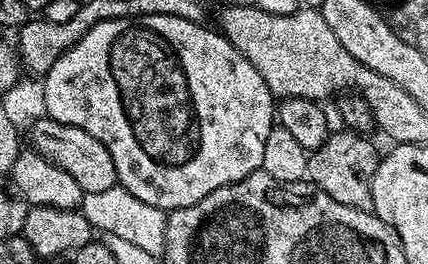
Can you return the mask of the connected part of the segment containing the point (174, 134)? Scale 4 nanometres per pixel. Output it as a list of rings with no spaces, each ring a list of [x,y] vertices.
[[[140,16],[131,19],[104,20],[90,28],[78,41],[71,45],[67,51],[52,65],[49,72],[44,76],[44,101],[46,102],[46,115],[51,119],[60,121],[64,125],[76,125],[76,129],[84,129],[84,133],[92,133],[92,137],[96,137],[96,141],[100,141],[100,145],[104,145],[104,149],[108,149],[108,153],[112,153],[112,163],[116,165],[116,173],[118,174],[118,183],[125,191],[132,193],[132,197],[140,197],[140,201],[144,201],[147,205],[159,207],[164,212],[172,212],[181,207],[188,205],[196,205],[196,201],[200,201],[204,197],[208,197],[208,193],[212,193],[216,189],[220,189],[224,185],[232,185],[236,181],[240,181],[244,177],[248,177],[253,171],[259,170],[264,161],[264,141],[268,141],[268,133],[276,126],[276,97],[268,89],[268,85],[264,85],[264,77],[260,77],[260,73],[256,73],[256,69],[252,66],[252,61],[248,61],[248,57],[244,57],[244,53],[240,53],[240,49],[236,49],[226,38],[222,36],[222,32],[213,26],[206,27],[201,22],[192,20],[182,20],[178,16]]]

